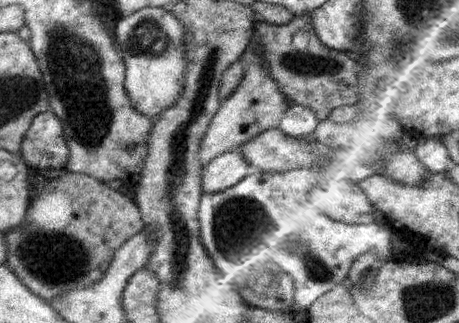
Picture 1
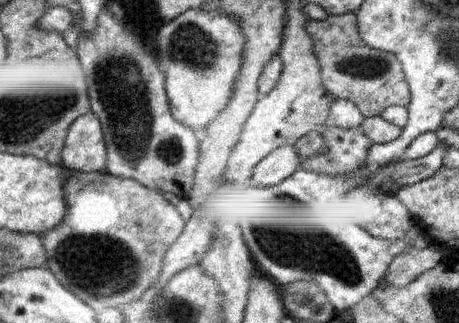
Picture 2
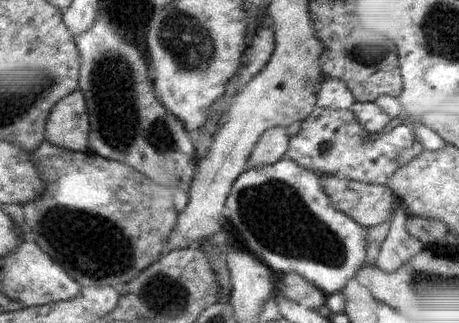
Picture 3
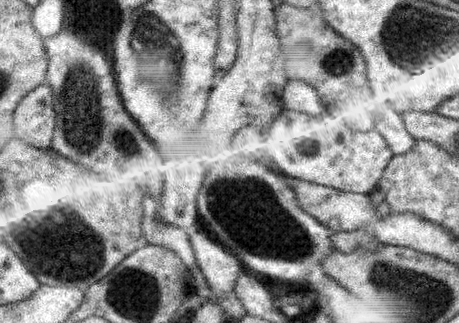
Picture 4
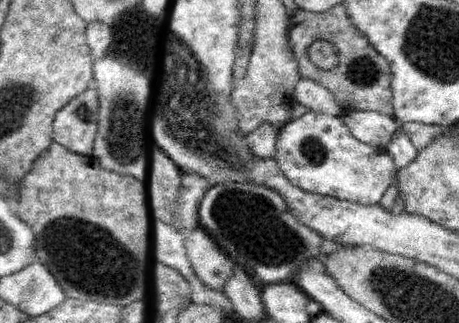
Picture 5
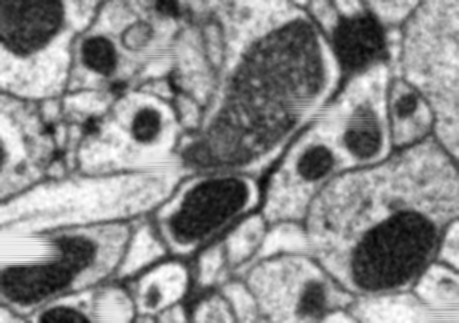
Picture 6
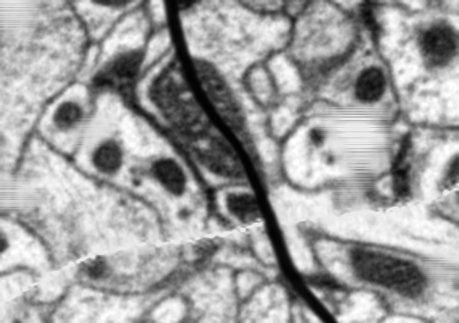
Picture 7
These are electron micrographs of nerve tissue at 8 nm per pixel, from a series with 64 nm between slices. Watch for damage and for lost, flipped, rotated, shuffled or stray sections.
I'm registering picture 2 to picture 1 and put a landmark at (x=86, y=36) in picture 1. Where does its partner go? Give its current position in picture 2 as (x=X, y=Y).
(x=126, y=40)

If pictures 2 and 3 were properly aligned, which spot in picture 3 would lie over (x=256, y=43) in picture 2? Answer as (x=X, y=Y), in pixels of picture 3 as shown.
(x=249, y=25)

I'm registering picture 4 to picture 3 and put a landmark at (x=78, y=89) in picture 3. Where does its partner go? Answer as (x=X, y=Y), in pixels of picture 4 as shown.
(x=45, y=86)

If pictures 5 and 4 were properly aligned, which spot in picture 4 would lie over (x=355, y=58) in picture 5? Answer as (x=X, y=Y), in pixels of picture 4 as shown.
(x=337, y=51)

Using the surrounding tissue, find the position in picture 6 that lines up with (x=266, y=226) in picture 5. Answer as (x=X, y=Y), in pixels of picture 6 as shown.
(x=189, y=210)

